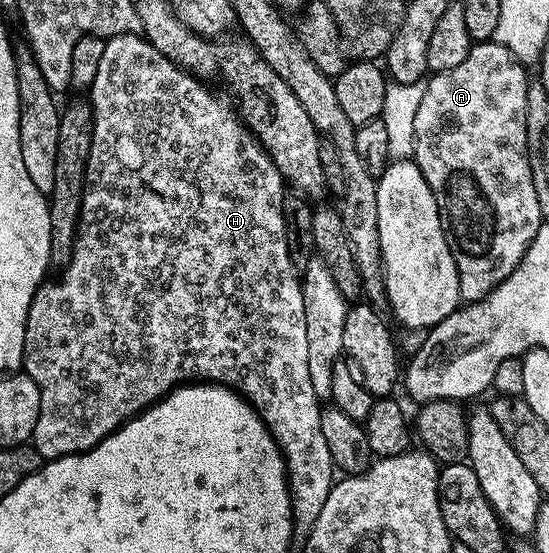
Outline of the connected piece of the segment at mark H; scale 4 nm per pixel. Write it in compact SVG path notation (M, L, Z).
M140 33L117 34L106 41L99 72L95 72L95 80L87 91L88 101L93 108L93 139L73 255L68 266L60 271L61 279L58 282L46 280L41 283L27 312L23 370L31 376L31 380L35 380L41 401L31 444L45 460L82 454L118 430L130 418L137 417L142 410L164 398L170 390L190 382L215 382L228 386L257 409L258 416L265 421L265 427L273 434L273 439L285 455L289 496L293 499L293 524L296 533L305 536L313 529L315 520L319 520L323 504L327 504L327 496L335 481L335 467L331 448L327 448L327 440L323 440L323 406L311 384L311 372L307 369L307 316L303 316L299 270L287 252L287 232L283 228L281 211L283 179L269 155L241 121L236 109L197 82L200 81L194 75L167 60L167 56L163 56L163 52L155 49Z

